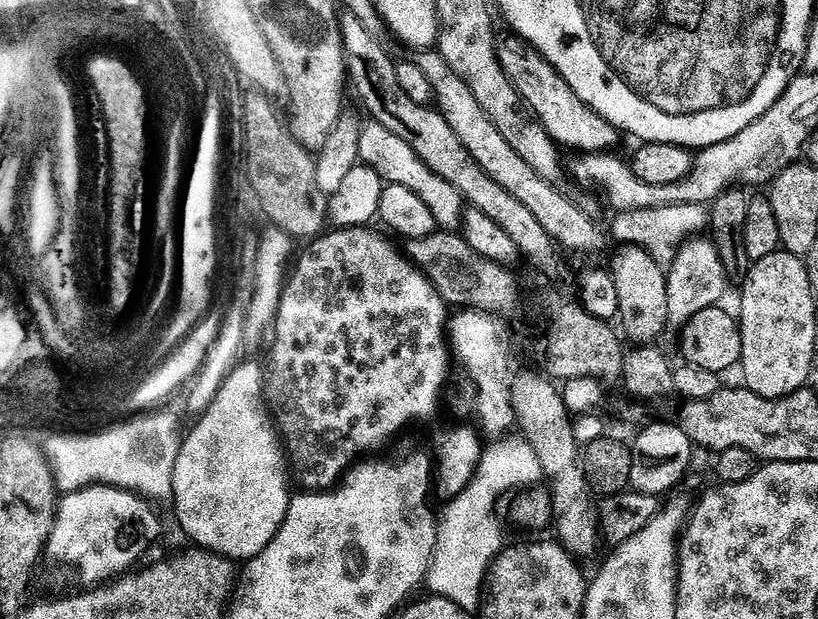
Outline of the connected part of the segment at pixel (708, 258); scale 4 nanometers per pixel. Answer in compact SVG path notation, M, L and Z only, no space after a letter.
M702 236L687 239L678 249L677 256L667 271L668 280L668 320L672 312L690 312L690 317L705 313L706 306L718 305L723 315L736 311L737 293L733 290L730 276L724 273L723 255L715 250L713 244Z

